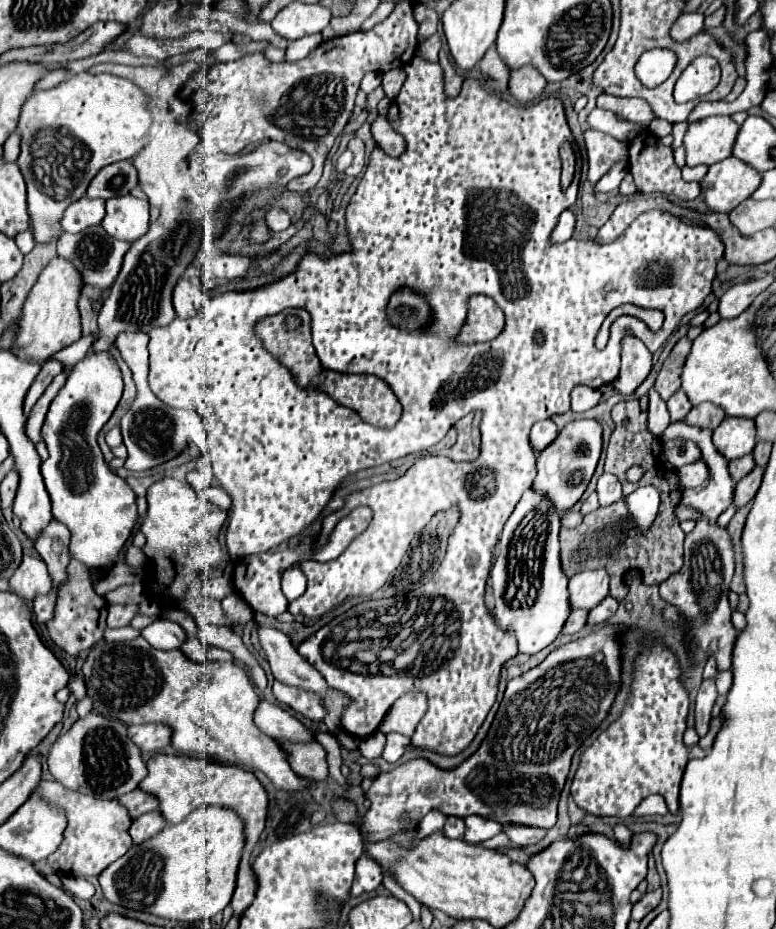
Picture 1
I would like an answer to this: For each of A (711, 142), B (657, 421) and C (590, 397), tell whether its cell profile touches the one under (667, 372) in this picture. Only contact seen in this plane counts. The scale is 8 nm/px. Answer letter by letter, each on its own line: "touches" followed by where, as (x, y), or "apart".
A: apart
B: touches (659, 394)
C: apart

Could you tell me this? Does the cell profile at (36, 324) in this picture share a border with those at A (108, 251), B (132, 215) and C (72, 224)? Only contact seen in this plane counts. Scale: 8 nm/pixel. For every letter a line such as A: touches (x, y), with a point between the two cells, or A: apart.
A: touches (73, 265)
B: apart
C: apart

